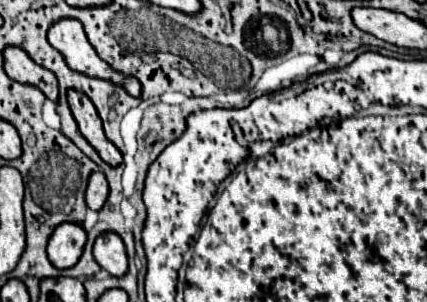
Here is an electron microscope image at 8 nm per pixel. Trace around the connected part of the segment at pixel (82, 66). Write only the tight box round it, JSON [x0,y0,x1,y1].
[48,18,140,98]

